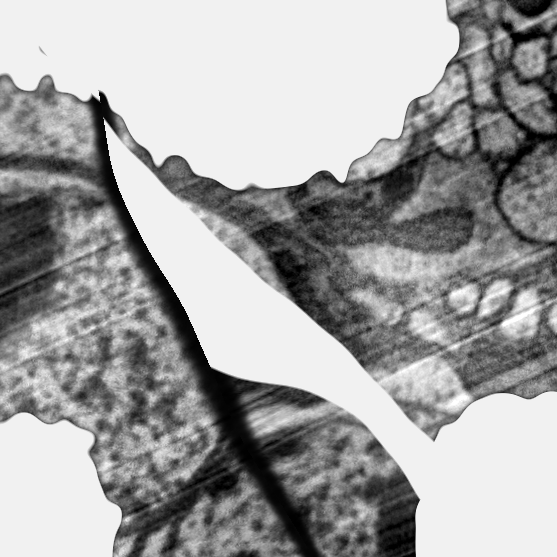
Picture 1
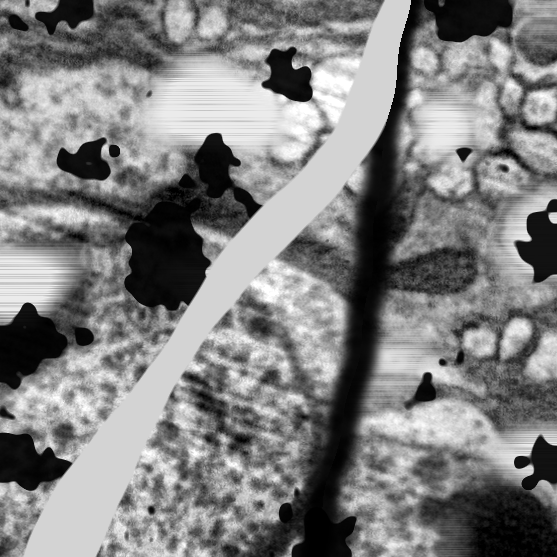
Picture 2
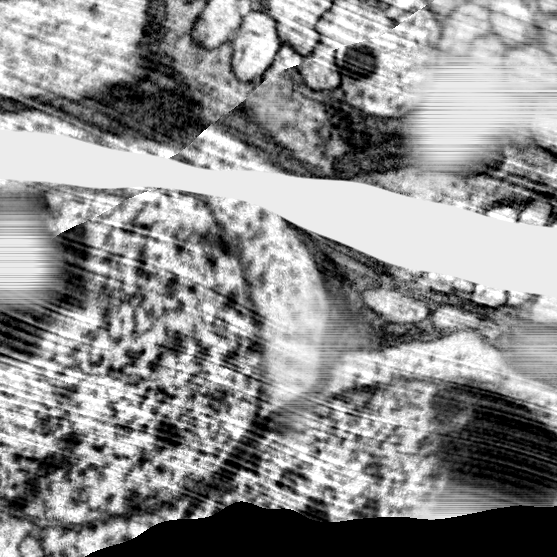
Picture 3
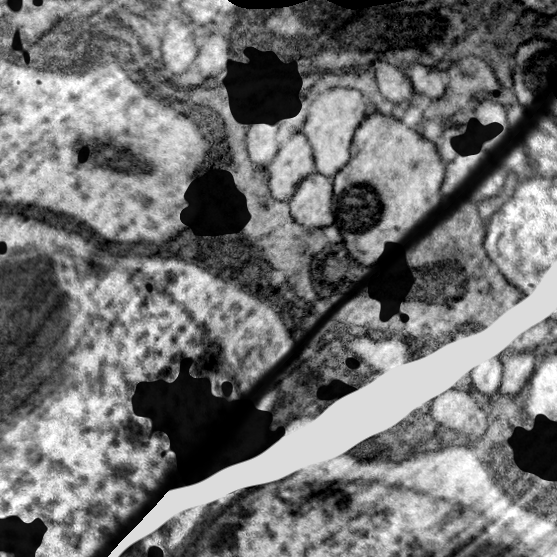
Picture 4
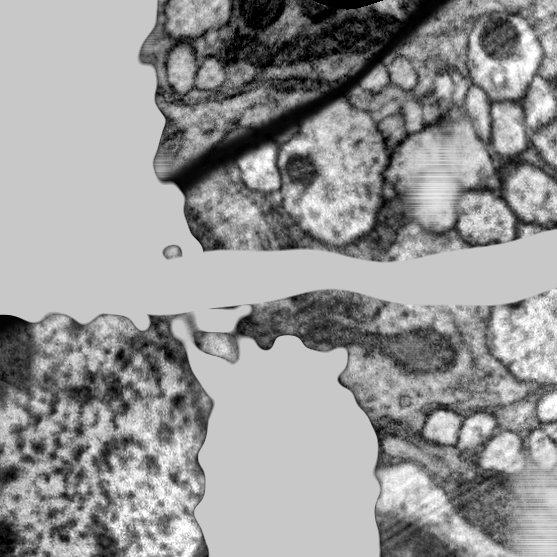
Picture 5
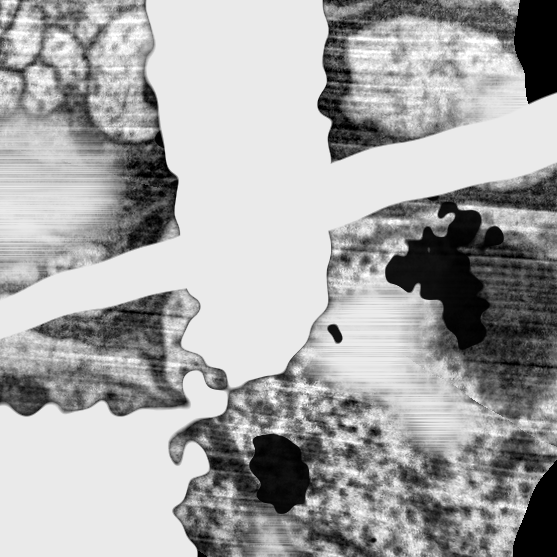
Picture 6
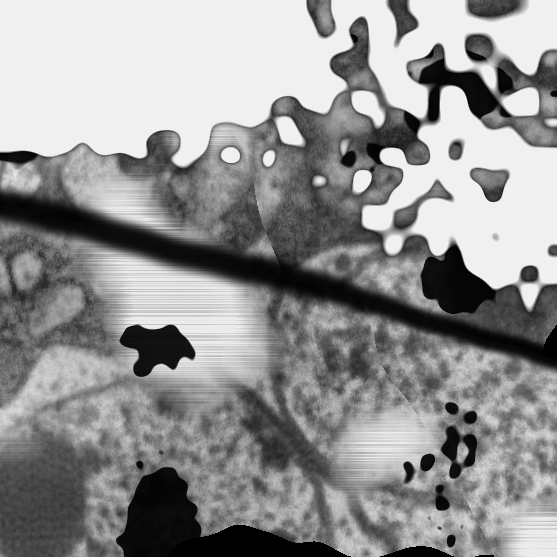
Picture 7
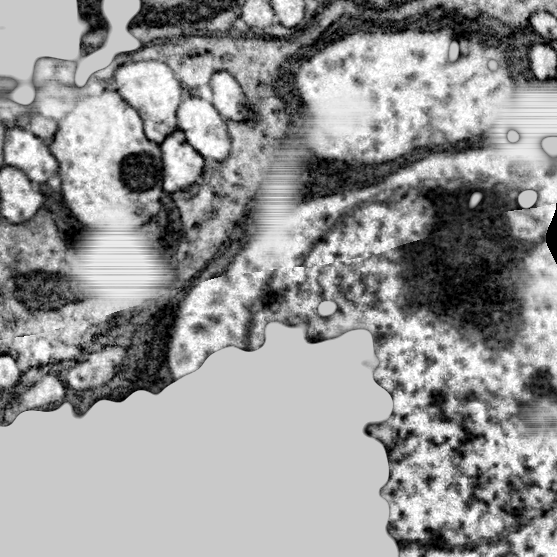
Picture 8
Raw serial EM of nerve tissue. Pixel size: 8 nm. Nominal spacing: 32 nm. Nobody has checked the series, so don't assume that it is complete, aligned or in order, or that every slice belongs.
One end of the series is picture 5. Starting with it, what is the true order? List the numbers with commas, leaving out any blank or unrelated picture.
5, 3, 6, 8, 2, 1, 7, 4

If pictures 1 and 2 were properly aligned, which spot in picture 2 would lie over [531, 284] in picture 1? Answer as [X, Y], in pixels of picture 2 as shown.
[552, 321]

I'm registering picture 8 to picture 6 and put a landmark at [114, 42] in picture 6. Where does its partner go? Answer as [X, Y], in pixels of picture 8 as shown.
[77, 134]

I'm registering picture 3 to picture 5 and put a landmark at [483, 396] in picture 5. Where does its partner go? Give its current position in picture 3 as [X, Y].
[535, 187]

